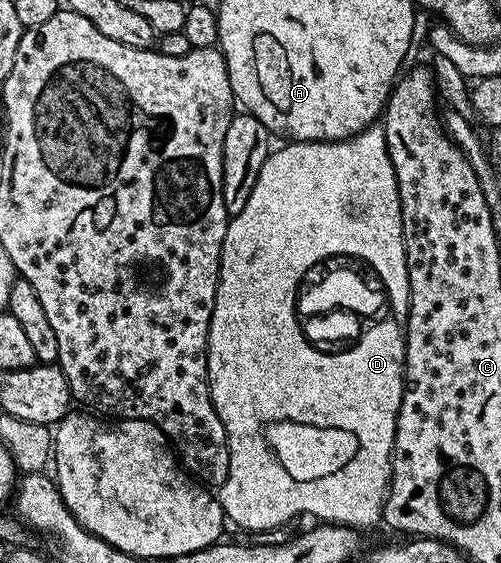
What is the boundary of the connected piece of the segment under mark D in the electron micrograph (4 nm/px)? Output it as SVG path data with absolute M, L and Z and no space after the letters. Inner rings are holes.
M384 127L364 128L358 136L350 140L303 140L286 143L286 148L270 151L267 162L263 162L263 170L259 170L259 178L255 178L255 190L251 190L251 198L247 198L247 206L230 219L227 234L221 247L221 274L217 278L217 297L215 310L211 314L209 327L209 393L213 399L213 409L225 427L225 442L229 445L229 477L219 489L221 509L226 517L233 520L241 528L249 532L265 532L268 528L277 528L296 516L314 516L314 521L327 524L346 524L348 528L366 530L372 524L381 524L385 496L389 492L389 480L393 476L393 447L397 433L397 415L401 399L405 393L405 333L395 318L405 320L409 317L409 288L400 286L365 286L371 292L379 294L385 304L379 304L377 312L381 314L381 324L371 318L367 312L357 310L357 306L347 306L345 302L323 302L325 288L321 282L315 282L315 274L311 271L317 256L325 252L361 252L361 256L369 256L381 273L391 277L395 282L408 281L407 258L405 257L405 235L401 221L401 199L397 175L391 166L389 147L385 141ZM309 292L317 292L315 300L317 310L303 310L303 296Z

